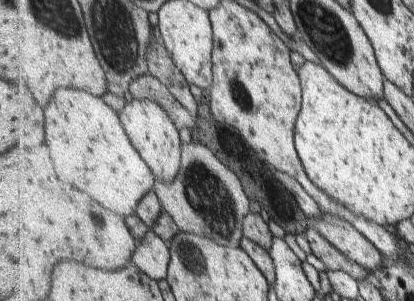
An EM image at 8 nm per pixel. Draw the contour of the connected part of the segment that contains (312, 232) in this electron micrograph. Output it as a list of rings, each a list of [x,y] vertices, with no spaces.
[[[310,225],[306,232],[306,238],[309,241],[312,253],[323,262],[326,266],[326,271],[346,271],[358,280],[358,282],[364,280],[368,276],[368,273],[374,274],[374,272],[369,272],[365,266],[342,254],[314,226]]]

